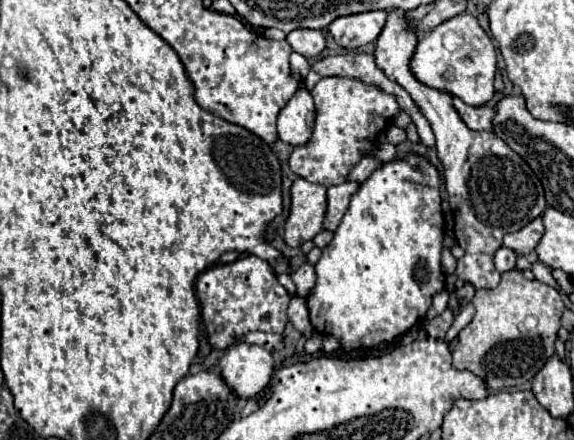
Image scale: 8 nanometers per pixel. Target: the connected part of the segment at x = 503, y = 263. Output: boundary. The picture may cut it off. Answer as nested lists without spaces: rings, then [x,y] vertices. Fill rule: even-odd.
[[[501,247],[501,249],[497,249],[493,261],[495,261],[495,267],[497,267],[499,273],[507,273],[507,271],[515,269],[515,259],[517,259],[515,251],[511,251],[507,247]]]

